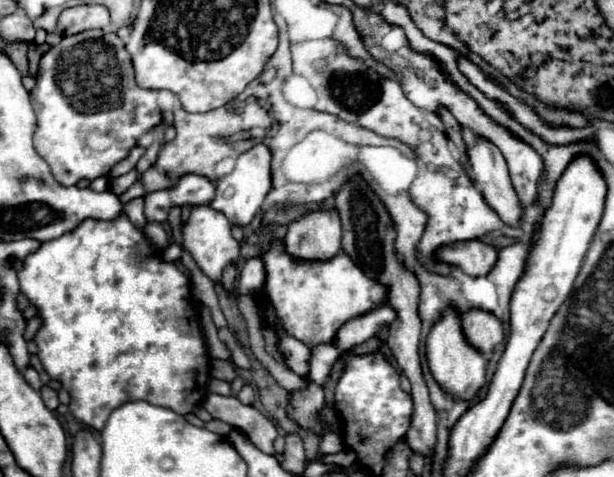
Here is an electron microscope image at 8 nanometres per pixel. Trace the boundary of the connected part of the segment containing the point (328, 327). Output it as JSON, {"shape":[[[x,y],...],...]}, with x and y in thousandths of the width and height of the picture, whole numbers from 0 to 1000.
{"shape":[[[445,509],[428,535],[428,551],[435,568],[428,631],[448,644],[464,690],[500,727],[539,719],[562,673],[627,635],[627,602],[601,585],[565,535],[539,547],[477,547],[461,509]]]}

